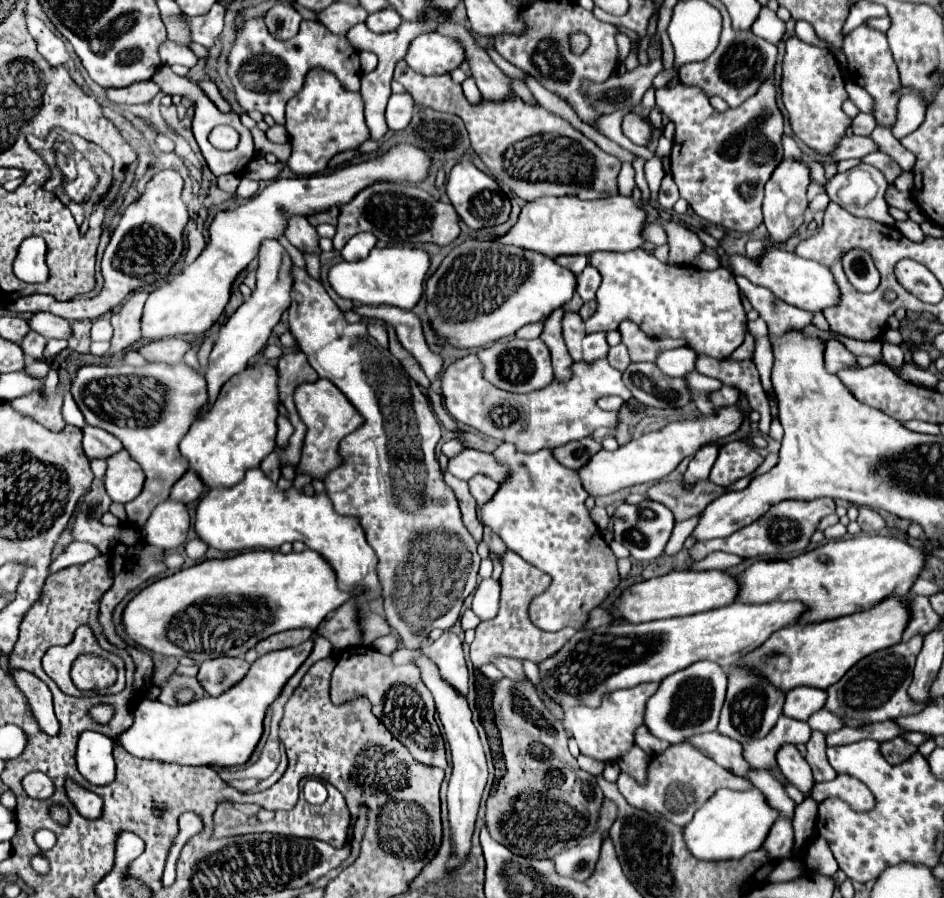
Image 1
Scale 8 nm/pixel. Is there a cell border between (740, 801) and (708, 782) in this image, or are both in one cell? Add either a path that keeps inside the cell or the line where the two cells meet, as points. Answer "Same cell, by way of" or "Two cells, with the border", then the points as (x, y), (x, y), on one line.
Two cells, with the border (683, 827), (692, 821), (694, 814), (718, 790), (725, 788), (744, 791), (751, 790), (753, 787)

